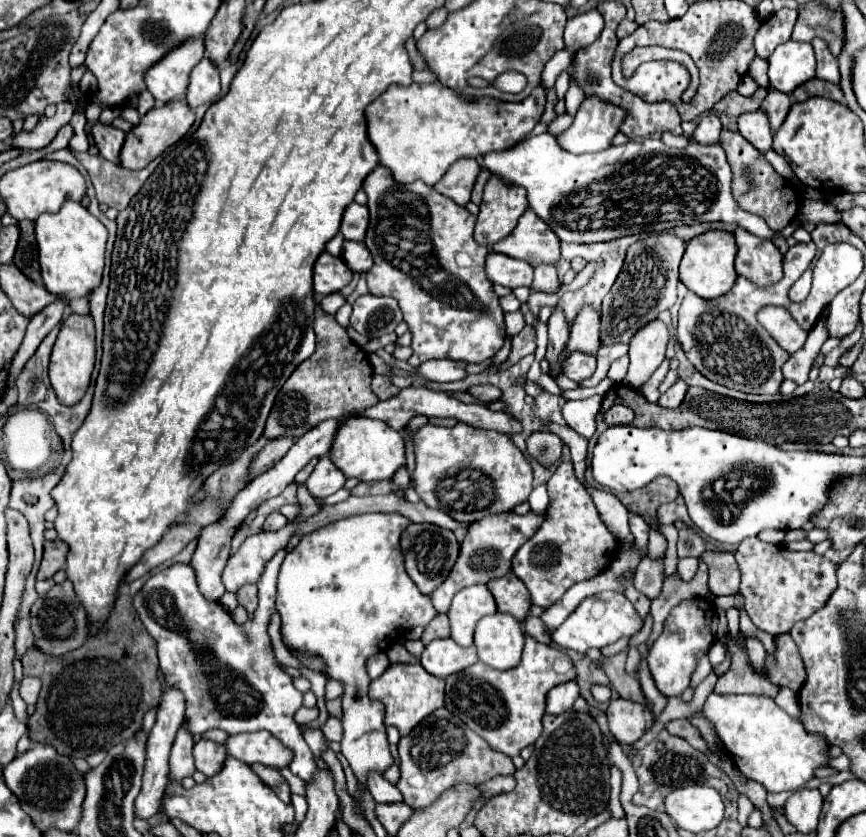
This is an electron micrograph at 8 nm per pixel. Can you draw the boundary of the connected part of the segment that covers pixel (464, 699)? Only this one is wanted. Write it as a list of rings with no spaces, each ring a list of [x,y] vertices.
[[[526,636],[524,654],[522,654],[522,660],[516,668],[500,672],[500,670],[492,670],[490,666],[486,666],[482,662],[476,662],[472,666],[468,666],[466,670],[458,672],[458,674],[450,674],[446,678],[446,708],[450,712],[458,714],[460,720],[466,722],[466,726],[470,730],[474,730],[478,736],[482,736],[494,750],[504,752],[508,756],[516,756],[516,754],[520,754],[522,748],[534,744],[538,740],[538,736],[542,734],[542,716],[546,712],[546,694],[548,694],[548,690],[562,684],[562,682],[568,682],[568,680],[576,678],[576,670],[574,670],[572,660],[570,660],[570,666],[566,668],[566,674],[556,672],[554,664],[562,656],[564,656],[564,652],[560,648],[540,644],[534,638]]]

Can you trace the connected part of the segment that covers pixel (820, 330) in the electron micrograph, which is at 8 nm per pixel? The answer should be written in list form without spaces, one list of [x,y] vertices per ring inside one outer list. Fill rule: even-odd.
[[[820,316],[818,322],[812,326],[806,344],[786,360],[786,364],[782,368],[784,378],[794,380],[796,384],[804,384],[808,380],[808,372],[810,372],[814,360],[818,358],[820,348],[828,340],[828,336],[830,334],[826,332],[826,316]]]

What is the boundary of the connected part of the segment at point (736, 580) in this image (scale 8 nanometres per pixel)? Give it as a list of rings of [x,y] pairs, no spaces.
[[[706,550],[700,556],[710,570],[710,592],[720,594],[736,594],[740,586],[740,570],[732,552]]]

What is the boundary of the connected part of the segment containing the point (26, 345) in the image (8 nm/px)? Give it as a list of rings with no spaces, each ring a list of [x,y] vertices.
[[[54,300],[54,304],[48,304],[42,312],[38,312],[38,316],[30,318],[26,336],[18,348],[18,352],[14,354],[12,362],[10,362],[10,374],[8,374],[8,384],[12,384],[16,380],[16,374],[20,374],[22,366],[28,362],[28,358],[36,352],[36,348],[40,346],[40,342],[44,340],[44,336],[62,322],[62,316],[66,312],[68,304],[62,304],[62,300]]]

